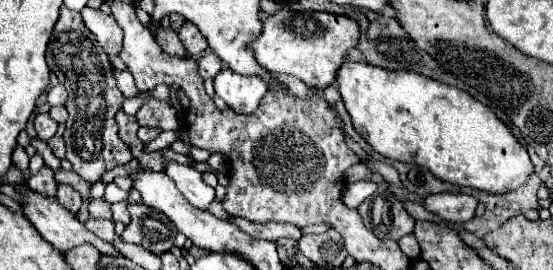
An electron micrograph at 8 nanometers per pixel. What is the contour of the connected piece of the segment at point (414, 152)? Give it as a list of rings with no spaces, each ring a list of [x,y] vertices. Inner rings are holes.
[[[344,62],[336,72],[338,92],[352,118],[354,130],[382,156],[428,168],[438,180],[468,186],[492,194],[510,192],[522,186],[532,174],[534,166],[526,148],[516,140],[510,128],[482,102],[474,100],[468,92],[438,80],[426,78],[410,70],[384,70],[368,62]]]

